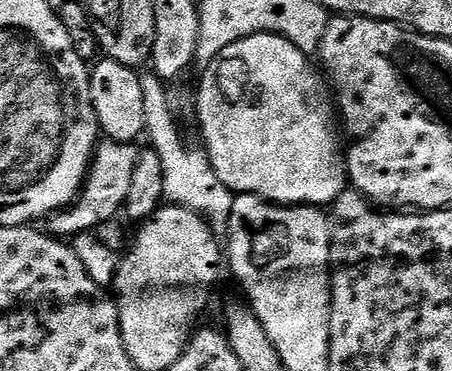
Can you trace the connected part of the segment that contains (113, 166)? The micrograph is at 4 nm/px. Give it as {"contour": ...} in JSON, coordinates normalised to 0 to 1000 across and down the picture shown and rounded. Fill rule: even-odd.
{"contour":[[[232,372],[215,383],[212,404],[204,423],[186,499],[168,544],[144,558],[142,566],[122,571],[104,593],[104,620],[124,639],[166,639],[188,628],[210,625],[210,612],[246,596],[254,580],[268,577],[279,542],[279,509],[288,509],[288,474],[296,466],[296,445],[305,407],[290,383],[259,385],[250,375]]]}

